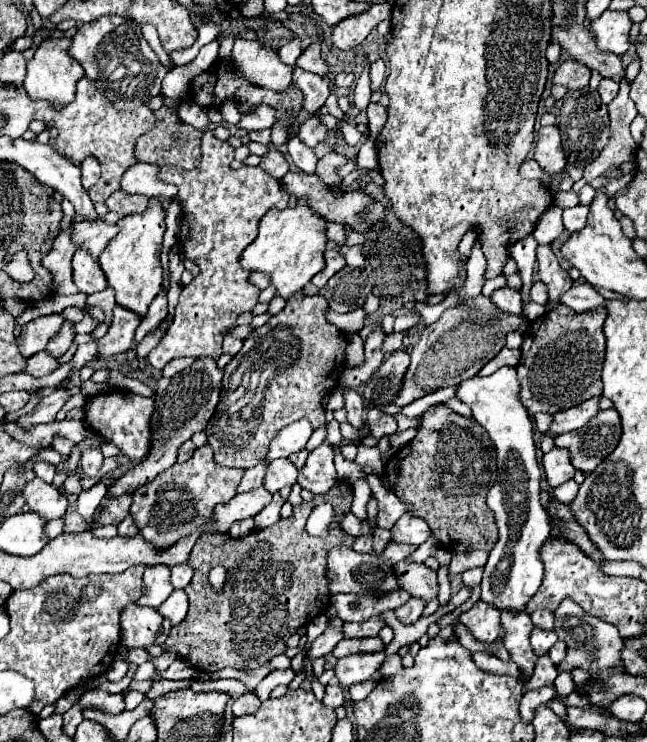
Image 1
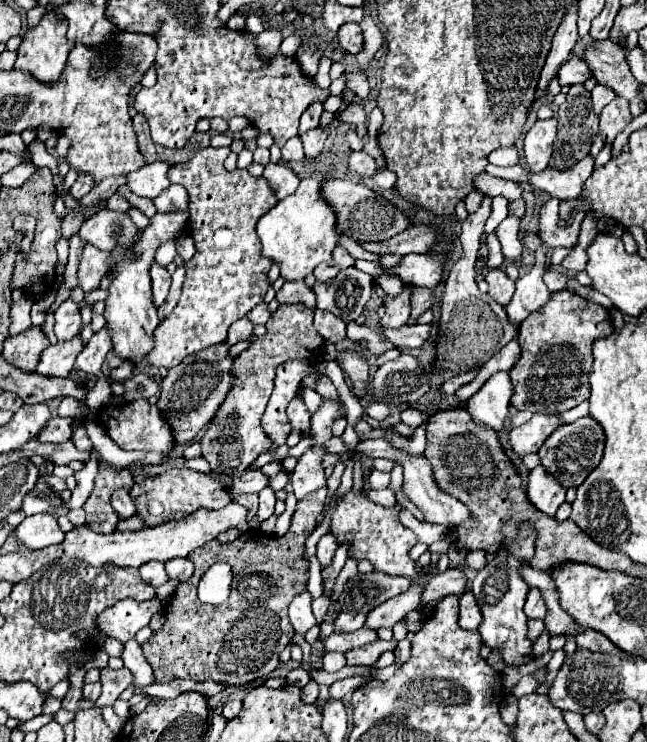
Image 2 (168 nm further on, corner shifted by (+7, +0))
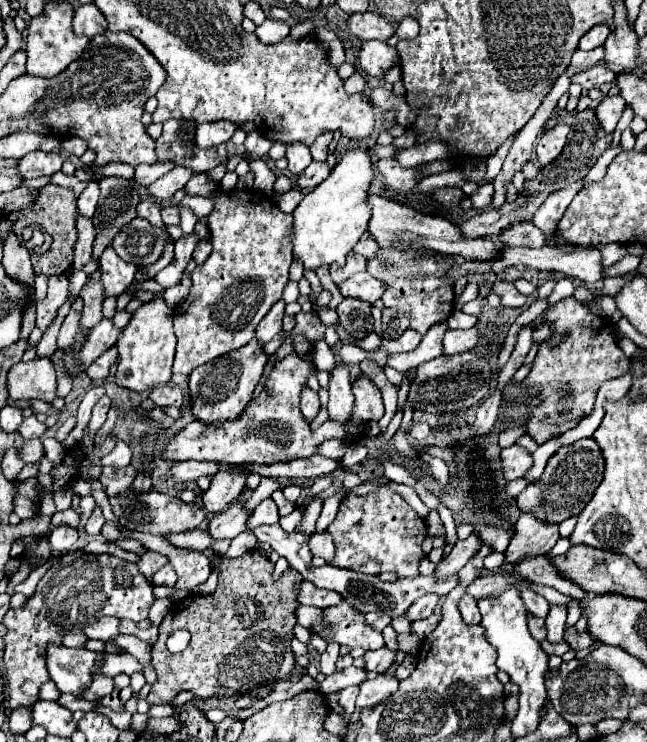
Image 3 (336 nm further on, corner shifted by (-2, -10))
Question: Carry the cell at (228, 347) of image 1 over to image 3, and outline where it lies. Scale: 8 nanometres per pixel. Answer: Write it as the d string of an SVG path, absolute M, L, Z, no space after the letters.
M279 299L279 301L273 305L273 309L261 319L261 323L259 323L259 327L257 327L255 339L261 339L263 343L269 343L277 333L283 331L283 327L281 327L283 317L285 317L285 301Z

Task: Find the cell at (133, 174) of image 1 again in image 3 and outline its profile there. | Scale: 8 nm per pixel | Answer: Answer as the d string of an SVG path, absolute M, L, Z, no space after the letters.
M175 167L173 171L169 171L167 175L163 175L161 179L157 179L155 183L149 185L149 193L155 199L171 199L179 189L185 187L185 183L191 179L193 171L187 167Z

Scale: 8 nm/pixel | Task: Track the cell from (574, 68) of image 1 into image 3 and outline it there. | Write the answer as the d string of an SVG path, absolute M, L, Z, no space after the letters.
M595 65L591 69L579 71L575 73L571 79L575 83L579 83L583 89L605 89L607 85L611 85L615 81L615 73L603 65Z

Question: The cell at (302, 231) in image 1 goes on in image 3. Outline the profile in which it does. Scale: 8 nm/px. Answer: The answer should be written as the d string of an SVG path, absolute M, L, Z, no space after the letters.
M347 151L341 161L331 169L329 177L309 191L295 209L293 231L293 255L305 263L305 269L317 269L321 265L339 263L345 265L347 253L357 245L359 237L367 231L371 219L371 207L367 203L367 191L373 181L373 161L361 151Z

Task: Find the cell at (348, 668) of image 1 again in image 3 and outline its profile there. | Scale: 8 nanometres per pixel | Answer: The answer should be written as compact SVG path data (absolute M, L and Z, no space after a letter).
M381 647L375 651L367 651L365 653L365 663L367 663L367 671L375 671L375 673L387 673L391 669L391 665L395 663L395 651Z

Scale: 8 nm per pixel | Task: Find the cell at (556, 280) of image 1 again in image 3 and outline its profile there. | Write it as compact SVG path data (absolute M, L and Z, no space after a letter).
M531 219L511 223L499 235L499 239L509 247L543 247L545 245L545 235L533 225Z

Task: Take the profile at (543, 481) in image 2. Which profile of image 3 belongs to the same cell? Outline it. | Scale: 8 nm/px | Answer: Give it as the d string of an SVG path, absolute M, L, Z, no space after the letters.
M521 515L515 523L515 537L505 549L505 561L515 565L525 559L547 555L557 539L559 527L545 527L545 523L537 523L537 519L529 519L529 515Z

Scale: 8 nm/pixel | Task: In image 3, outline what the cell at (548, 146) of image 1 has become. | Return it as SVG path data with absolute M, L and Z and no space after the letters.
M557 123L555 127L551 127L549 131L545 131L537 145L535 145L535 153L537 153L537 161L541 165L551 163L563 149L565 141L567 141L567 133L569 133L569 125L565 123Z

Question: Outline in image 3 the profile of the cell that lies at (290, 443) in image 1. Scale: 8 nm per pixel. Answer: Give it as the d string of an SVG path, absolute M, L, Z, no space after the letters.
M305 385L303 391L301 391L301 413L305 415L305 419L313 421L317 411L319 411L319 407L321 407L319 395L309 385Z

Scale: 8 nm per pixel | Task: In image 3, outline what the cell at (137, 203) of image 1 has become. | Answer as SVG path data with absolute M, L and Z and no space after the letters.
M167 205L161 209L161 217L165 225L179 225L179 209L175 205Z

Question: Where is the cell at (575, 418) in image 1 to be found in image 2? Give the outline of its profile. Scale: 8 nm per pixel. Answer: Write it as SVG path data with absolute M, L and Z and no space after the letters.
M536 413L528 423L516 427L510 431L510 445L512 449L522 457L526 453L538 451L540 445L564 423L560 421L558 415L544 415Z

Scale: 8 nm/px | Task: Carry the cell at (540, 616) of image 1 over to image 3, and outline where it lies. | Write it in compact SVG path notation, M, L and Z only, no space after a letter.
M519 589L519 597L523 599L525 607L529 613L537 615L537 617L545 617L549 613L549 603L543 595L539 595L533 589Z

